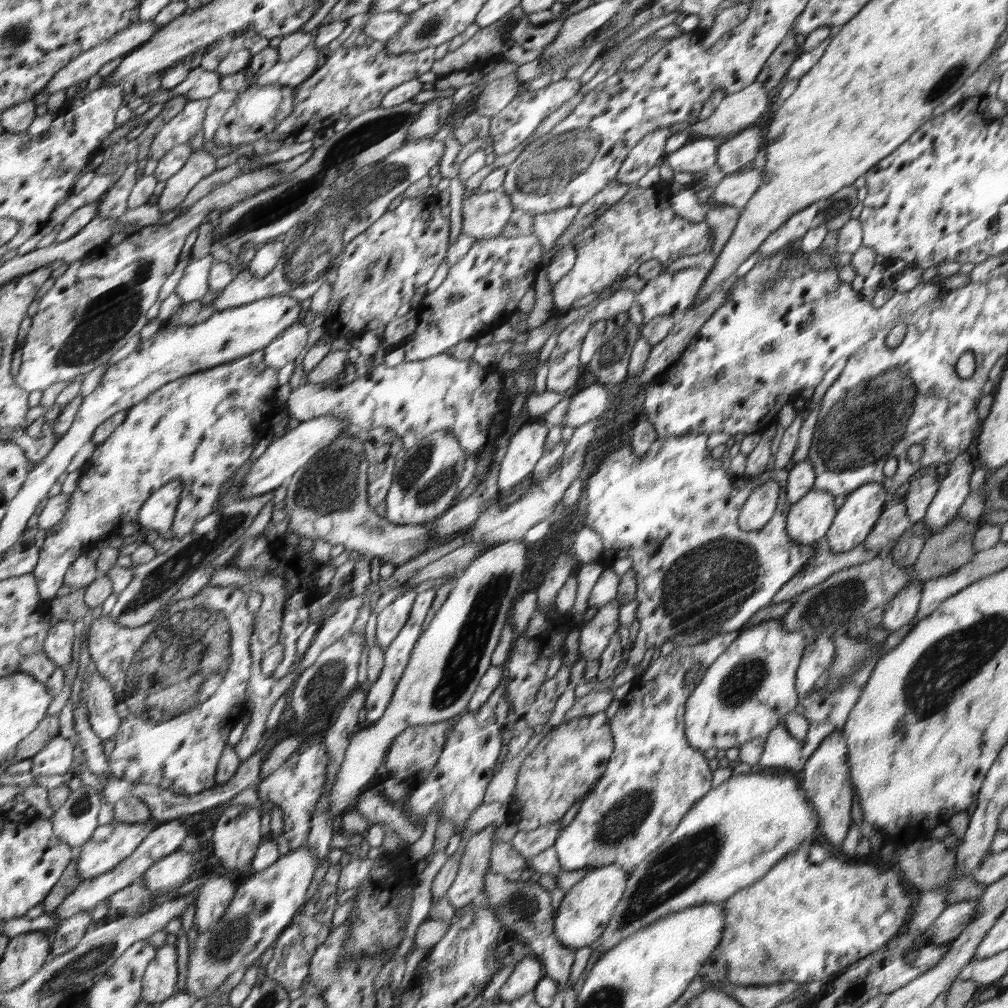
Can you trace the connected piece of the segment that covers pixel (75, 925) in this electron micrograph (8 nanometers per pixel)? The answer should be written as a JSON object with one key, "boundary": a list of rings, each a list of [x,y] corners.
{"boundary":[[[90,911],[76,914],[72,918],[64,921],[64,924],[61,924],[52,933],[53,952],[49,956],[49,960],[54,960],[74,950],[93,924],[93,916]]]}

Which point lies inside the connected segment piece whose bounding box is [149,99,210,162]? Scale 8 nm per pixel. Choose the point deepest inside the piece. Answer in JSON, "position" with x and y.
{"position":[185,126]}

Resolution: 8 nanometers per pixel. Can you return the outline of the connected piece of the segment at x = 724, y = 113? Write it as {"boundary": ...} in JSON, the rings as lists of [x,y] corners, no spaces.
{"boundary":[[[756,80],[738,92],[727,94],[709,117],[692,122],[686,132],[695,137],[719,136],[726,141],[757,123],[768,107],[771,107],[768,91]]]}

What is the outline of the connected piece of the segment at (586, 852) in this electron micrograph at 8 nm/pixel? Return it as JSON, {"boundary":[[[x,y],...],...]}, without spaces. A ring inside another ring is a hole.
{"boundary":[[[739,631],[724,633],[704,644],[676,645],[668,656],[659,657],[640,678],[633,681],[626,700],[610,719],[614,754],[608,761],[608,768],[594,792],[586,796],[574,819],[562,829],[553,844],[562,871],[580,868],[590,870],[606,865],[618,865],[627,871],[633,871],[637,864],[652,854],[674,832],[692,805],[708,794],[712,788],[712,772],[708,760],[704,758],[701,749],[694,748],[689,743],[685,728],[687,702],[697,690],[699,681],[686,683],[685,677],[696,665],[700,665],[701,672],[708,670],[738,634]]]}

